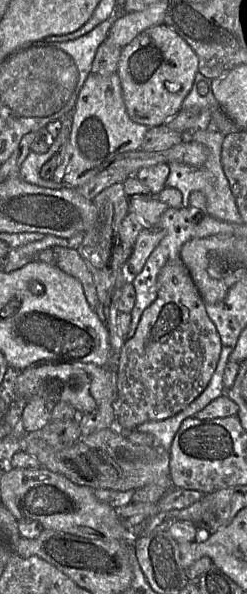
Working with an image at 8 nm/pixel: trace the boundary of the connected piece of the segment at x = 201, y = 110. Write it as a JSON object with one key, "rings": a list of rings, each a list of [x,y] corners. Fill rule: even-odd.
{"rings":[[[198,71],[192,89],[182,103],[183,110],[190,111],[197,116],[194,127],[191,130],[182,133],[183,141],[191,136],[196,130],[212,128],[210,125],[211,115],[214,110],[219,108],[219,104],[212,91],[212,80],[213,79],[205,77]],[[202,78],[206,78],[208,83],[208,93],[205,96],[201,96],[198,92],[198,83]]]}

